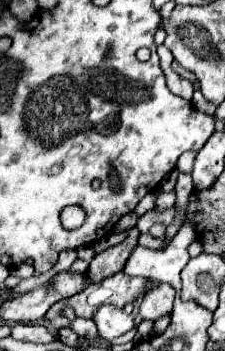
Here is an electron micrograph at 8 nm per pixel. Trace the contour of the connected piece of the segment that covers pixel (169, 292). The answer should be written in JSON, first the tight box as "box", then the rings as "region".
{"box":[139,283,175,321],"region":[[[159,283],[151,291],[147,291],[141,299],[139,315],[143,319],[157,321],[163,315],[169,315],[173,309],[173,299],[175,299],[175,289],[167,283]]]}

